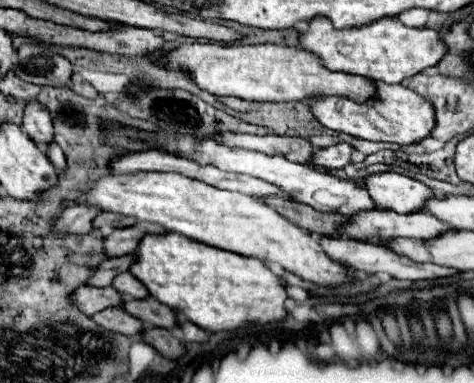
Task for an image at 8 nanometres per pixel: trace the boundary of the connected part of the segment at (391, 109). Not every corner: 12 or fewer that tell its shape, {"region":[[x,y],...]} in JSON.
{"region":[[372,81],[376,99],[312,97],[324,127],[408,145],[434,109],[404,85]]}

